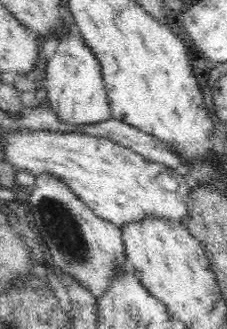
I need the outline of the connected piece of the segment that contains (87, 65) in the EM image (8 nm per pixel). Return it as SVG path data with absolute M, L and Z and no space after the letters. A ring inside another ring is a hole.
M74 31L58 37L54 56L45 66L45 89L50 108L64 123L91 125L113 118L100 63L84 38Z

